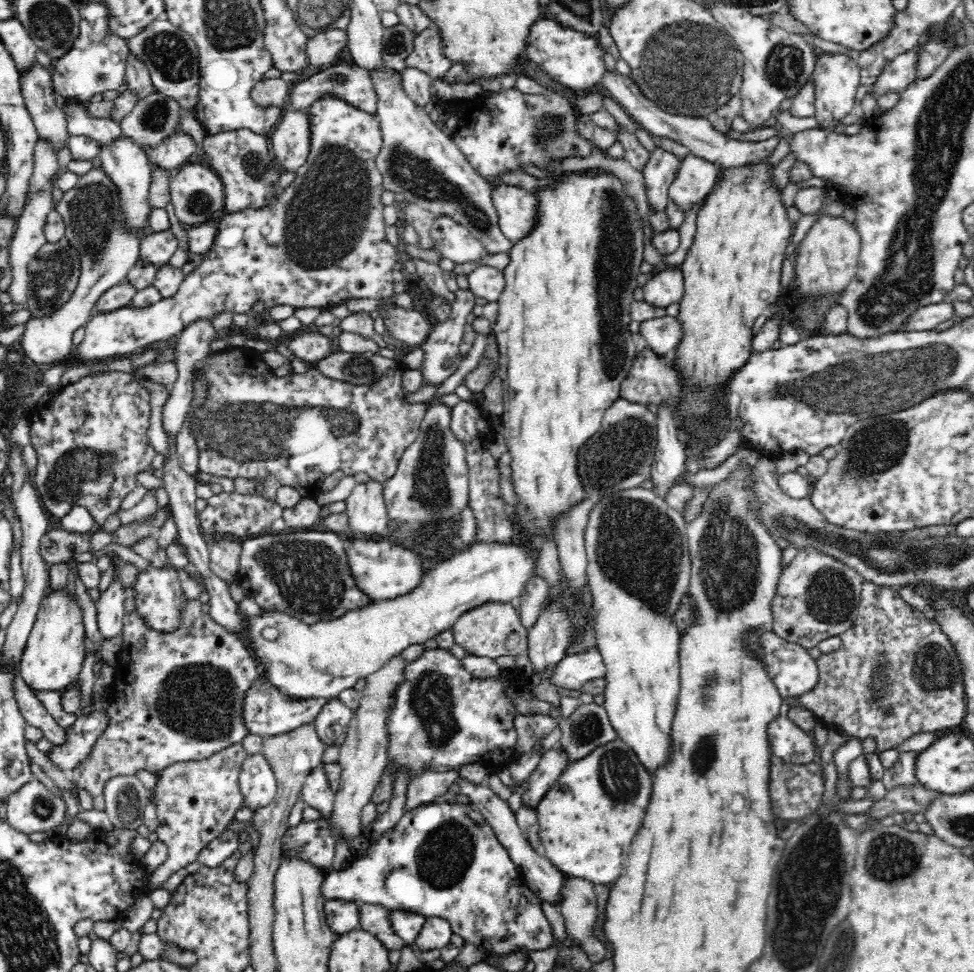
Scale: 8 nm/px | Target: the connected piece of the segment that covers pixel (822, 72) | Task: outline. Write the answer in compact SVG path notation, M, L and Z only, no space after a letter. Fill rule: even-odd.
M816 49L816 64L811 77L816 100L816 118L822 122L822 128L830 128L836 125L843 117L846 117L855 105L856 92L861 85L861 69L856 56L848 54L826 52Z

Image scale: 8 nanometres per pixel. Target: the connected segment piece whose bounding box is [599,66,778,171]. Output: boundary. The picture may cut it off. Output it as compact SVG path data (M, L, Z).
M606 68L601 80L604 89L612 95L612 99L623 106L624 111L634 122L638 122L646 131L650 132L657 140L660 137L667 137L681 145L684 145L690 153L701 156L715 164L721 171L728 169L750 168L764 164L773 154L778 146L778 138L768 138L768 140L740 140L732 138L727 132L716 130L710 120L706 117L690 117L672 114L666 111L655 101L651 101L642 93L634 77L631 75L620 74L618 70Z

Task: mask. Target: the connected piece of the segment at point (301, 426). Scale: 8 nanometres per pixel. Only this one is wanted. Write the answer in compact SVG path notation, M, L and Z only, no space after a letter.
M233 346L231 349L221 352L220 356L214 360L214 366L207 372L207 377L211 380L210 398L193 424L194 434L199 444L200 471L216 476L240 476L242 478L254 479L256 484L255 489L258 490L258 494L262 494L268 500L276 499L277 489L280 487L280 484L296 489L302 496L313 496L315 489L321 481L338 468L342 469L348 475L366 472L371 478L384 482L391 476L394 476L394 473L398 470L404 451L418 438L426 413L432 405L435 405L430 400L424 400L424 402L413 400L415 392L410 393L408 390L404 390L404 374L406 374L406 370L408 369L408 367L402 368L402 366L394 368L393 364L390 364L375 380L362 384L328 378L311 365L304 374L291 372L289 375L276 377L272 373L272 369L265 364L260 356L251 355L250 348Z

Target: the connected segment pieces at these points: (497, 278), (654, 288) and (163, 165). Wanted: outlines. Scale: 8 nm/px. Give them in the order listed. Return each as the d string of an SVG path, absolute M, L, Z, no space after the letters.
M480 265L467 274L469 289L480 298L488 302L497 302L504 292L506 279L503 271L492 266Z
M681 265L658 271L643 286L644 300L656 306L667 307L680 302L684 293L685 280Z
M174 135L166 140L160 148L148 149L148 159L153 171L165 173L166 171L180 167L190 159L194 159L195 147L191 140L185 135Z

